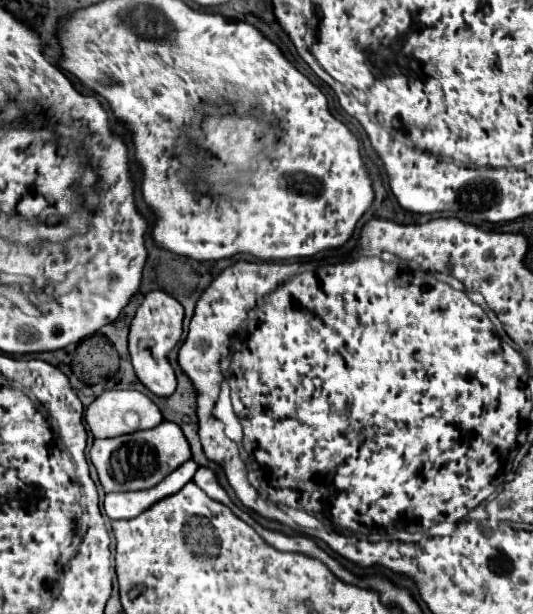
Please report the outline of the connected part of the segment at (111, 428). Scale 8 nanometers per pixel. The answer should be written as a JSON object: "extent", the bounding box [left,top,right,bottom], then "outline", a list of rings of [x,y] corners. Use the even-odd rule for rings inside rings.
{"extent":[84,391,162,439],"outline":[[[104,391],[86,409],[84,419],[86,419],[90,431],[94,433],[96,439],[108,439],[108,437],[128,435],[128,433],[134,433],[134,431],[140,431],[140,429],[152,429],[152,427],[162,423],[162,413],[140,391]]]}

